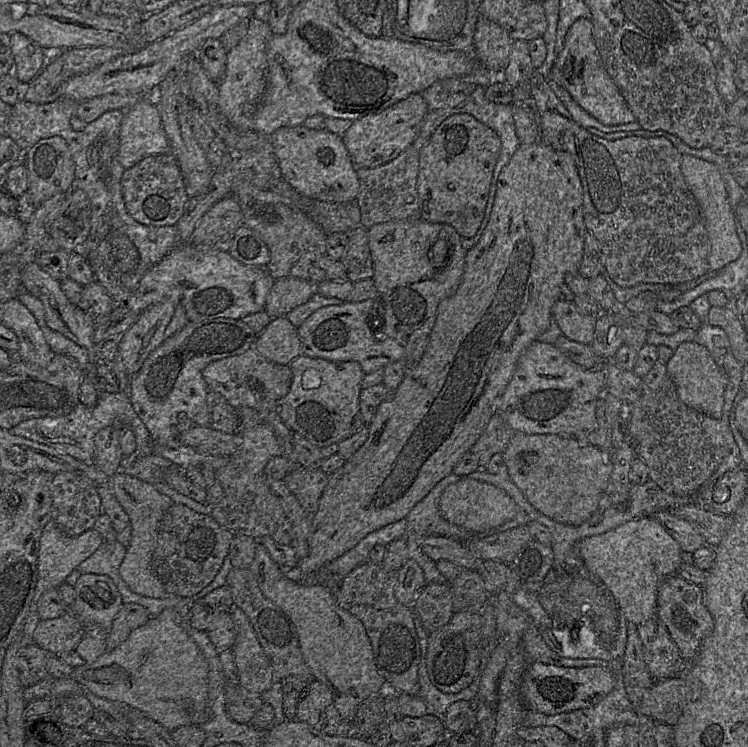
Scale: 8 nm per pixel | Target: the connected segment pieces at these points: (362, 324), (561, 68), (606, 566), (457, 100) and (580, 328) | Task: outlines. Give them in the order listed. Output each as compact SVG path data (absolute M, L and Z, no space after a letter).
M376 299L361 302L343 301L339 305L321 307L297 327L301 340L301 354L329 361L357 361L365 374L372 373L392 362L403 360L407 349L394 338L384 336L371 326L370 315L380 304Z
M580 18L570 27L563 50L552 67L552 79L564 87L587 113L604 125L613 126L635 122L636 118L612 81L601 60L593 38L591 19Z
M651 516L584 538L577 543L577 552L590 575L613 595L627 621L637 627L656 616L659 586L667 576L678 573L682 563L680 545Z
M473 54L472 72L460 76L439 80L421 92L427 104L427 113L420 127L420 136L430 138L438 126L454 114L469 114L483 123L499 136L501 141L500 156L493 170L492 182L497 182L501 170L508 164L520 145L515 131L512 105L496 104L485 97L486 88L499 74L494 74L483 66Z
M558 299L552 306L552 318L568 339L583 344L593 342L597 317L581 314L573 301Z

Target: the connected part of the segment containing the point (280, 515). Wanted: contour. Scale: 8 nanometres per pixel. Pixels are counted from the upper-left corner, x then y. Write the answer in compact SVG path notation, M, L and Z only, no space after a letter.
M265 423L239 430L239 434L240 446L228 457L227 464L215 472L216 480L220 482L224 494L218 503L209 505L210 517L234 534L242 534L258 540L264 536L272 536L286 519L278 497L266 483L265 474L268 461L273 457L282 456L282 449L272 427Z

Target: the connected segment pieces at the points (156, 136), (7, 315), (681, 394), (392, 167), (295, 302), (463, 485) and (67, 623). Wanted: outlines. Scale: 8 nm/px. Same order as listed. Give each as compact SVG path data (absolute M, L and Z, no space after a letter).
M143 97L123 114L118 160L125 170L142 159L170 152L157 105Z
M18 298L6 302L2 323L16 334L22 361L42 368L48 365L55 353L46 342L33 314Z
M683 342L666 363L679 399L688 407L714 419L720 419L724 406L724 380L708 350L695 342Z
M411 145L394 160L384 165L375 168L357 168L359 192L356 202L361 213L359 226L369 229L381 223L405 220L419 213L417 192L419 155L420 151Z
M293 276L275 279L264 311L272 318L285 316L293 308L308 301L314 293L315 285L309 279Z
M463 478L448 485L439 499L438 507L449 523L475 534L494 534L496 528L513 519L517 513L514 500L503 490L472 478Z
M64 613L55 619L41 620L34 631L33 642L47 653L59 655L75 650L84 631L85 626L76 615Z

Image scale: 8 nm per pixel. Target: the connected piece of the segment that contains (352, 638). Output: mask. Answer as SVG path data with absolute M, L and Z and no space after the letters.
M260 543L257 544L255 559L249 569L257 578L265 597L285 612L295 625L299 646L313 679L331 690L340 715L352 720L365 699L380 696L386 689L386 681L375 665L371 642L363 623L341 608L327 587L300 585L288 579Z

